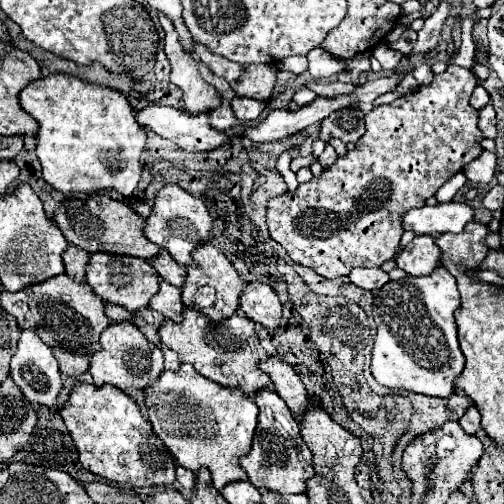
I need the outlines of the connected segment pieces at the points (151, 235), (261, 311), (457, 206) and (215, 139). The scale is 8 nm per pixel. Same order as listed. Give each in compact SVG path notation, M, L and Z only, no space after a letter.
M166 184L158 194L152 208L152 216L146 220L144 234L150 242L166 248L170 256L182 266L196 266L192 262L192 250L198 244L208 244L214 238L214 220L202 198L192 196L176 184Z
M250 282L244 288L240 296L240 308L244 310L246 318L266 328L276 328L282 318L282 304L278 300L278 294L272 286L262 282Z
M448 202L436 206L422 206L410 210L404 216L404 230L416 234L444 234L444 232L462 232L468 222L474 220L474 210L462 202Z
M146 106L136 112L136 120L186 152L206 152L228 140L226 132L218 132L208 124L208 114L192 116L168 106Z

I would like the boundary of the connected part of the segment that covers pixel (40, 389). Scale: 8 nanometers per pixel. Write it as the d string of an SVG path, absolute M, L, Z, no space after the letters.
M22 330L20 334L20 342L18 342L18 350L12 356L10 362L10 378L16 382L16 386L24 392L24 396L28 398L28 402L38 410L40 406L48 406L54 408L56 400L62 392L62 376L58 370L58 362L52 356L52 350L42 344L42 340L36 336L36 332L30 330Z

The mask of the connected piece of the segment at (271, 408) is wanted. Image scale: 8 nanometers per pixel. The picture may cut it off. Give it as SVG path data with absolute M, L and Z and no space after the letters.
M272 390L256 394L256 406L260 408L258 428L254 434L252 450L240 458L240 466L248 472L250 482L256 488L266 488L278 494L302 494L306 492L306 480L314 476L312 452L300 436L300 424L288 410L286 402Z

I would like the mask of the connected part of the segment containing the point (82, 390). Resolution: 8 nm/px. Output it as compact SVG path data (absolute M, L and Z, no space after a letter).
M78 384L60 414L74 438L80 462L86 470L108 482L128 484L134 488L170 486L176 480L176 462L172 454L154 434L138 404L120 388L112 384L104 384L102 388L94 384Z

